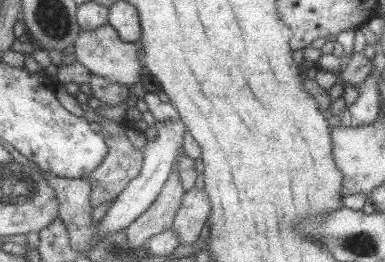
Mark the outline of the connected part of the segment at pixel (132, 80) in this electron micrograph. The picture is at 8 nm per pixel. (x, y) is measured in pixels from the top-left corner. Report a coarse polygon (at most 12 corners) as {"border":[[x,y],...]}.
{"border":[[108,22],[80,30],[76,62],[91,74],[128,87],[142,67],[133,43]]}

